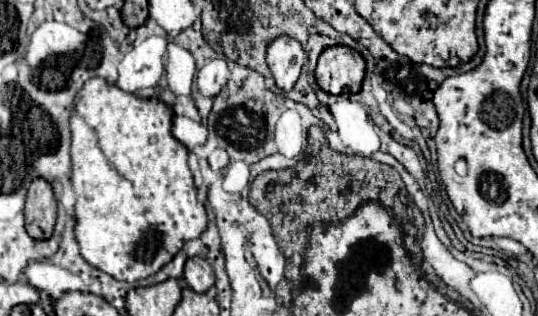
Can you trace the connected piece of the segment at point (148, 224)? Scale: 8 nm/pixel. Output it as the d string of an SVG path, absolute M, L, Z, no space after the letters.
M93 77L89 79L83 89L79 91L75 99L75 106L70 118L71 129L71 187L75 193L75 239L81 251L81 257L93 265L95 269L115 277L115 279L123 279L123 281L137 281L137 279L145 279L153 273L157 273L163 265L167 265L175 253L191 239L197 239L205 227L207 227L207 211L205 207L197 201L197 189L193 183L193 173L187 165L187 149L171 135L171 119L173 119L173 111L169 107L165 107L161 101L157 99L141 99L133 93L125 93L121 91L117 85L107 83L105 79Z

